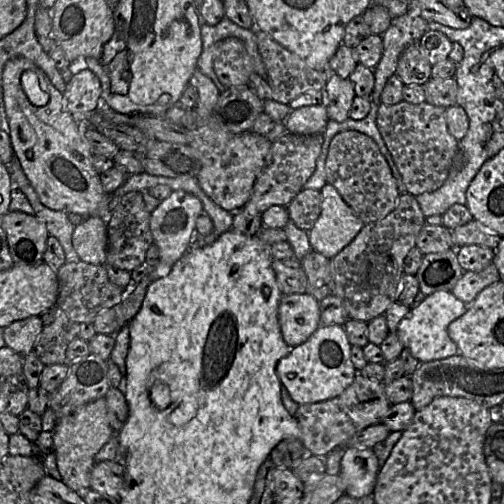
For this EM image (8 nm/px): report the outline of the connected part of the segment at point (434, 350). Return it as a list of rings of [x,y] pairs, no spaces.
[[[434,292],[427,295],[421,303],[410,308],[410,311],[400,321],[396,333],[404,348],[408,348],[420,362],[460,355],[457,345],[448,335],[448,326],[463,315],[467,308],[468,305],[456,298],[452,292]]]

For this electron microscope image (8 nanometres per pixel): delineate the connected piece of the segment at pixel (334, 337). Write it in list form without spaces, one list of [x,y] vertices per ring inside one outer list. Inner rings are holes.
[[[319,326],[303,344],[296,346],[276,365],[276,372],[291,398],[299,405],[333,399],[354,381],[356,370],[351,361],[351,347],[344,326]]]

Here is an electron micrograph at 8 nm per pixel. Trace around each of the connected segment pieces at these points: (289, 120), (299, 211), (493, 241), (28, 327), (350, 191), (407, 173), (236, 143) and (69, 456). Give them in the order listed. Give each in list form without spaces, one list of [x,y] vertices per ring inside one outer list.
[[[325,104],[310,105],[291,109],[285,119],[285,126],[291,134],[323,134],[328,120]]]
[[[302,189],[286,206],[290,220],[296,227],[309,233],[321,213],[321,201],[320,191]]]
[[[474,218],[468,223],[450,230],[455,249],[465,245],[480,245],[496,249],[503,237]]]
[[[38,315],[18,320],[4,328],[6,346],[22,356],[34,351],[35,343],[43,330],[43,322]]]
[[[359,131],[337,133],[331,140],[325,162],[326,183],[332,185],[364,224],[381,220],[397,205],[397,182],[377,143]]]
[[[406,101],[381,104],[376,124],[408,193],[418,196],[433,192],[443,185],[459,149],[459,141],[448,131],[445,107]]]
[[[202,125],[189,132],[190,146],[200,154],[202,166],[196,180],[201,189],[222,209],[228,212],[242,210],[264,167],[272,142],[266,136],[252,131],[233,134],[224,130],[213,130],[208,125]]]
[[[105,397],[88,403],[72,414],[58,419],[54,429],[54,444],[62,482],[76,492],[90,487],[90,473],[95,465],[95,456],[113,434],[114,430],[108,420]]]

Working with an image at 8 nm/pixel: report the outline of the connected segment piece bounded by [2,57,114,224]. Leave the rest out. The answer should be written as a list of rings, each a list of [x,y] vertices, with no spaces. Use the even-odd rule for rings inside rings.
[[[16,57],[5,63],[2,74],[5,113],[15,157],[46,207],[80,214],[84,219],[100,217],[108,224],[112,215],[109,202],[114,195],[109,195],[102,187],[100,174],[92,163],[90,145],[83,134],[82,122],[78,125],[79,121],[75,121],[64,104],[63,94],[50,80],[47,83],[47,103],[33,104],[21,84],[21,75],[27,69],[35,71],[36,65],[27,58]]]

